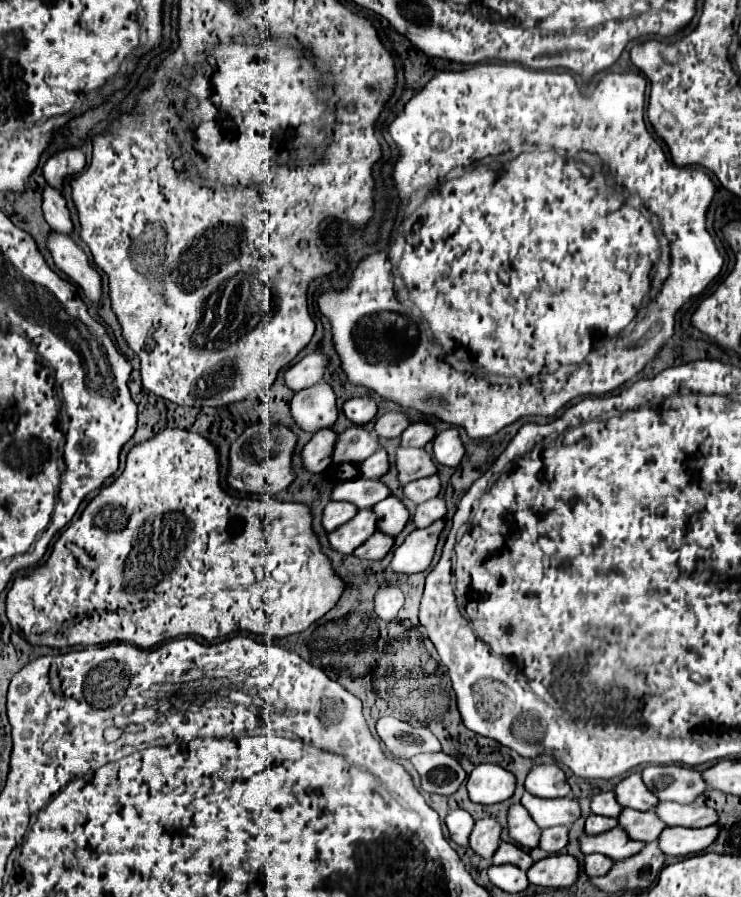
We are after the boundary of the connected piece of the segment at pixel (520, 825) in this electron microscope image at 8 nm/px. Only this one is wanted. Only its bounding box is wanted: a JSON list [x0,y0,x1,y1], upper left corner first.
[507,804,539,848]

